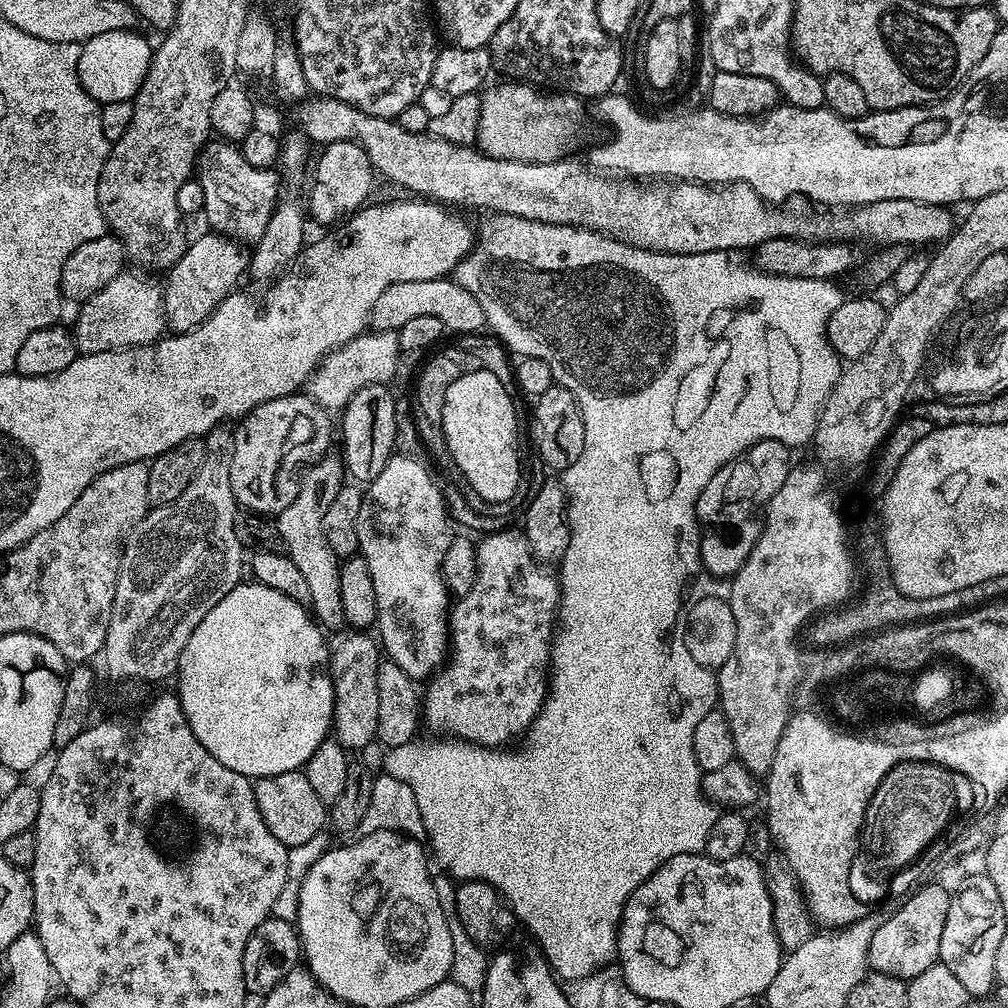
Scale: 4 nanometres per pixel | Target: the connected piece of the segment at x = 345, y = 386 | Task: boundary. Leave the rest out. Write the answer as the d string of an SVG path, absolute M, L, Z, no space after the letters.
M365 330L324 357L323 362L312 373L308 383L308 394L329 412L335 411L335 408L342 410L350 402L350 398L358 394L358 390L395 381L400 354L400 343L395 331Z

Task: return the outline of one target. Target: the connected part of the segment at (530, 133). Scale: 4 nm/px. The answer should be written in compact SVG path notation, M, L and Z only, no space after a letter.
M523 82L500 83L504 84L497 88L489 87L480 96L476 135L476 144L480 151L494 158L521 160L531 164L545 164L561 159L584 120L581 97L549 94Z

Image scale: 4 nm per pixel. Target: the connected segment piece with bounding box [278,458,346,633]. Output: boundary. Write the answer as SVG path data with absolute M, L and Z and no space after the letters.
M332 459L319 460L301 475L300 489L294 502L290 502L290 506L286 506L286 510L278 514L278 527L282 538L286 538L288 547L287 556L298 566L309 586L310 611L321 629L329 633L338 631L340 627L343 629L346 624L342 612L342 589L338 583L342 560L330 546L330 542L326 542L322 526L322 518L326 518L330 502L334 502L338 490L346 483L343 463L339 459Z

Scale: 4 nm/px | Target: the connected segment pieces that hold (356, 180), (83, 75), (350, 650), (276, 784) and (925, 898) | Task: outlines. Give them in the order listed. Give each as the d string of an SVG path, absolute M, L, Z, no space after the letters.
M354 142L325 144L321 152L324 153L317 160L315 157L314 160L314 171L310 176L312 190L309 194L307 191L306 208L311 219L313 216L318 223L332 226L357 211L369 199L367 196L372 192L374 169L366 150L362 150L362 146L358 146Z
M139 31L111 32L98 34L98 38L90 38L80 45L78 54L78 78L96 103L103 106L110 102L132 100L136 91L142 86L146 74L152 65L153 45L148 45L144 36L139 36Z
M356 630L348 635L352 636L334 644L328 661L334 686L332 732L334 739L345 750L362 750L376 740L378 730L378 666L382 659L382 649L377 637L367 631Z
M303 771L259 777L252 789L262 814L262 822L266 822L266 830L270 830L270 834L274 834L274 838L278 838L285 848L300 848L310 843L323 830L324 824L326 828L325 802L318 798L318 794L314 794L314 786L310 786L310 778L306 778Z
M939 882L926 884L917 887L901 903L905 904L893 916L885 915L882 926L874 930L874 938L870 938L868 955L868 966L871 971L890 974L907 982L922 974L922 970L930 970L930 966L939 961L942 930L946 927L946 914L950 914L952 896Z

